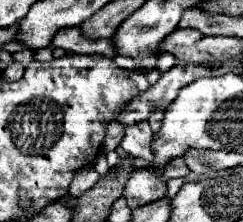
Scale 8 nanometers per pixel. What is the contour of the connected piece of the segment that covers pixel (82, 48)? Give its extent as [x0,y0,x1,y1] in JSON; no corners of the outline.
[52,28,116,58]

